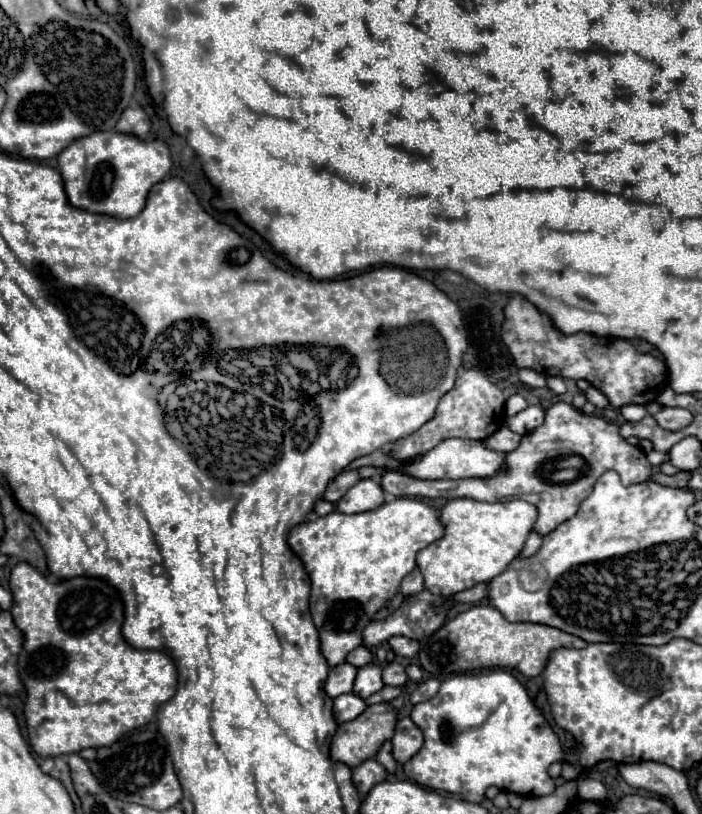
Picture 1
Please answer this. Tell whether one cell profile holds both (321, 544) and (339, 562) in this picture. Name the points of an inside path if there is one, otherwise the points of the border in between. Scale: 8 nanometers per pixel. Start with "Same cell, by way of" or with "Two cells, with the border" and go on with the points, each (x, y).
Same cell, by way of (337, 539)

